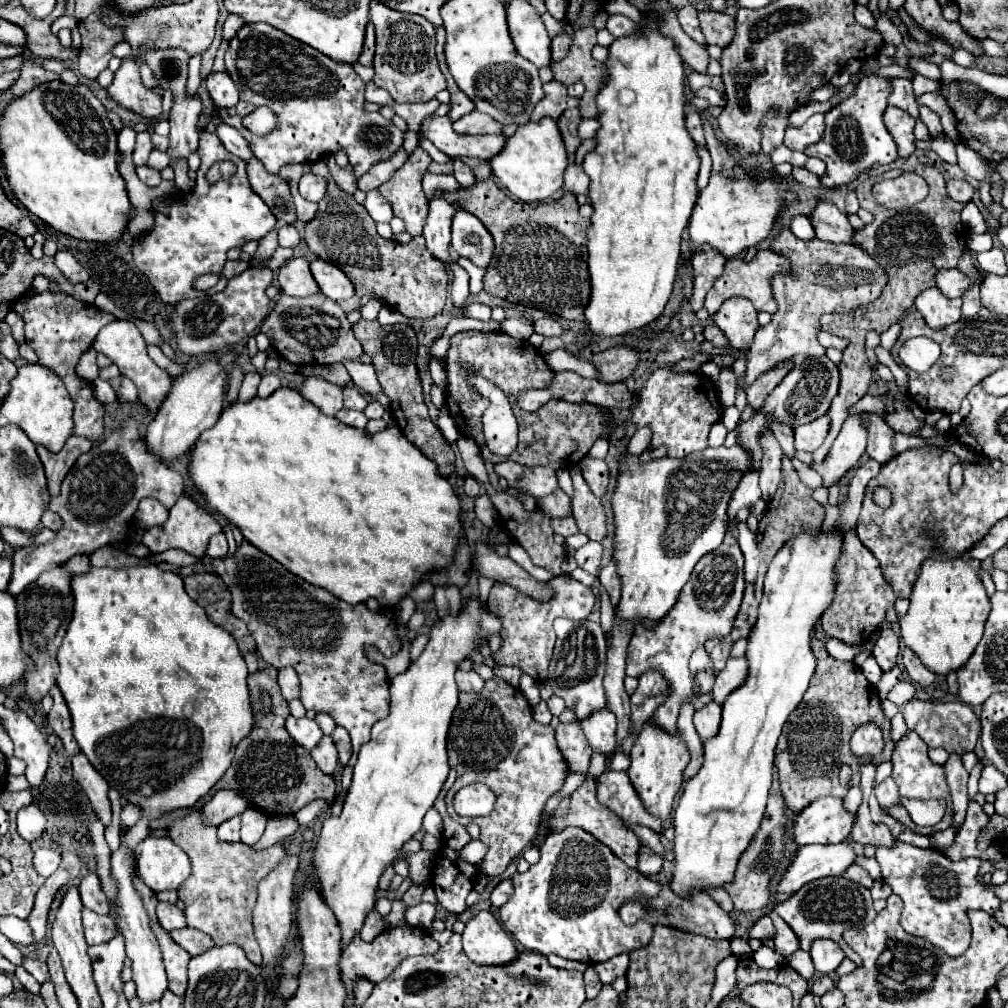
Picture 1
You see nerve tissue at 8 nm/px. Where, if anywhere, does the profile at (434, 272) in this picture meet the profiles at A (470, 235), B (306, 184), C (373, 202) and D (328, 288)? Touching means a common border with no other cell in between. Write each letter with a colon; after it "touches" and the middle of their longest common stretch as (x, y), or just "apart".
A: apart
B: touches (326, 184)
C: touches (369, 213)
D: touches (339, 269)

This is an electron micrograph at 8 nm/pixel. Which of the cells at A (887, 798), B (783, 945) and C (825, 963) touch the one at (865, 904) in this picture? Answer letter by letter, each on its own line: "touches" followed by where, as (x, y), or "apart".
A: apart
B: touches (788, 926)
C: touches (831, 939)

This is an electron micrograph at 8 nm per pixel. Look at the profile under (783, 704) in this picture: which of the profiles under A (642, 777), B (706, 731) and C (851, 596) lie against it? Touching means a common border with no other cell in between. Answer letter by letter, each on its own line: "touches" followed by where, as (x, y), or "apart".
A: touches (672, 810)
B: touches (718, 727)
C: touches (837, 582)

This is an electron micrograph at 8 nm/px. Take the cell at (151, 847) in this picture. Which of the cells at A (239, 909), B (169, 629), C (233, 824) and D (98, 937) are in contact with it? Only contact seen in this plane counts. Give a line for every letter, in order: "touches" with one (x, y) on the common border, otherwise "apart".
A: touches (187, 857)
B: touches (139, 842)
C: apart
D: apart

